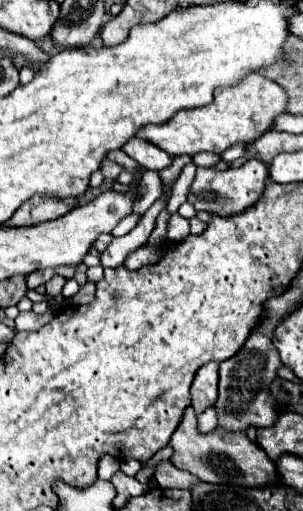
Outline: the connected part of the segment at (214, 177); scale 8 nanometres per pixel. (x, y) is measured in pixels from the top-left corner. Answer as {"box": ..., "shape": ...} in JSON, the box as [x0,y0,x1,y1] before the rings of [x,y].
{"box":[188,159,268,217],"shape":[[[250,159],[242,167],[232,167],[226,171],[202,167],[196,171],[196,177],[190,185],[188,203],[192,203],[196,211],[208,211],[212,215],[228,217],[234,213],[242,213],[246,207],[254,205],[262,197],[266,181],[268,181],[268,167],[258,159]]]}

